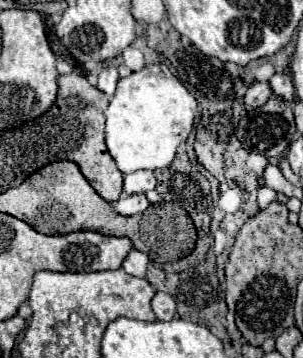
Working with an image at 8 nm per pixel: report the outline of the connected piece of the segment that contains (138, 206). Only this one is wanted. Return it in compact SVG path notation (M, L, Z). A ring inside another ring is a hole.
M121 195L121 199L115 203L115 211L119 215L137 215L143 213L149 207L149 201L145 195Z

